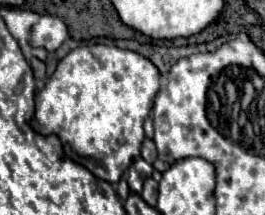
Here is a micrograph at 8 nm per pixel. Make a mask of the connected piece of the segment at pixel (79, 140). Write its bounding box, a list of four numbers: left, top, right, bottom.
[34,45,160,183]

